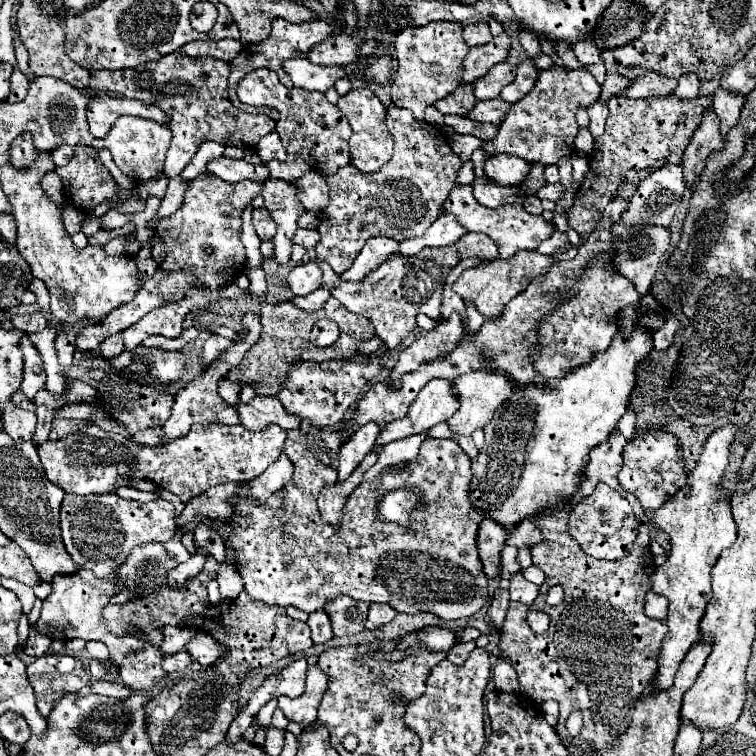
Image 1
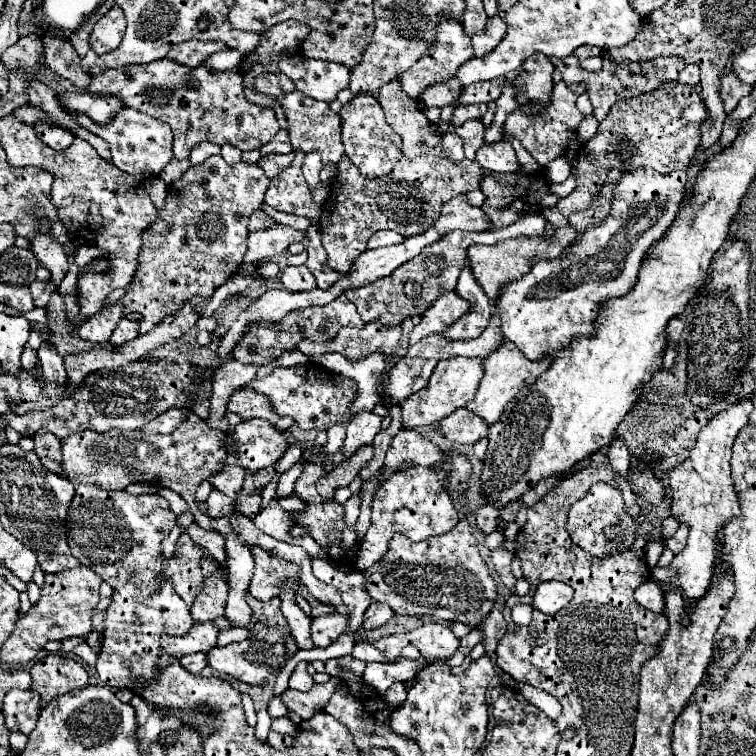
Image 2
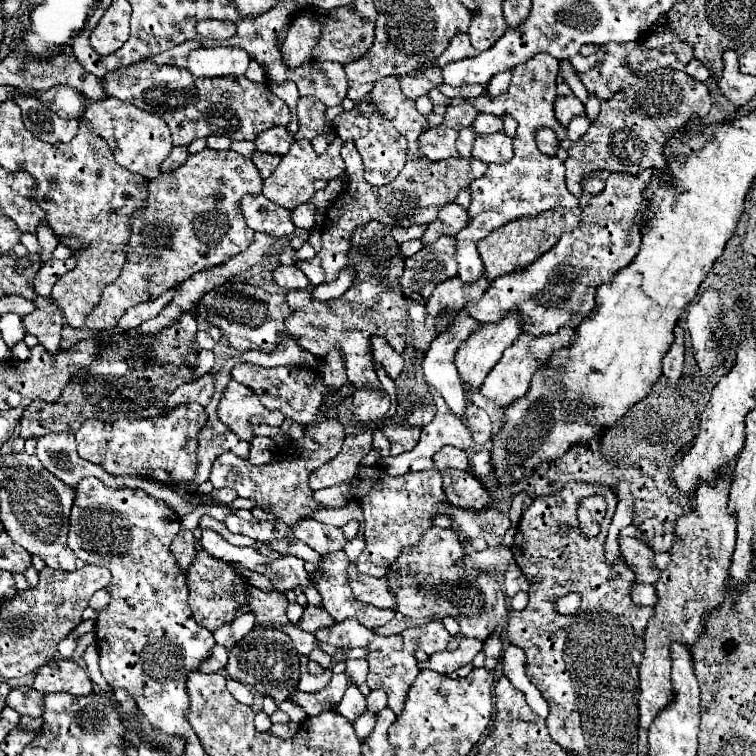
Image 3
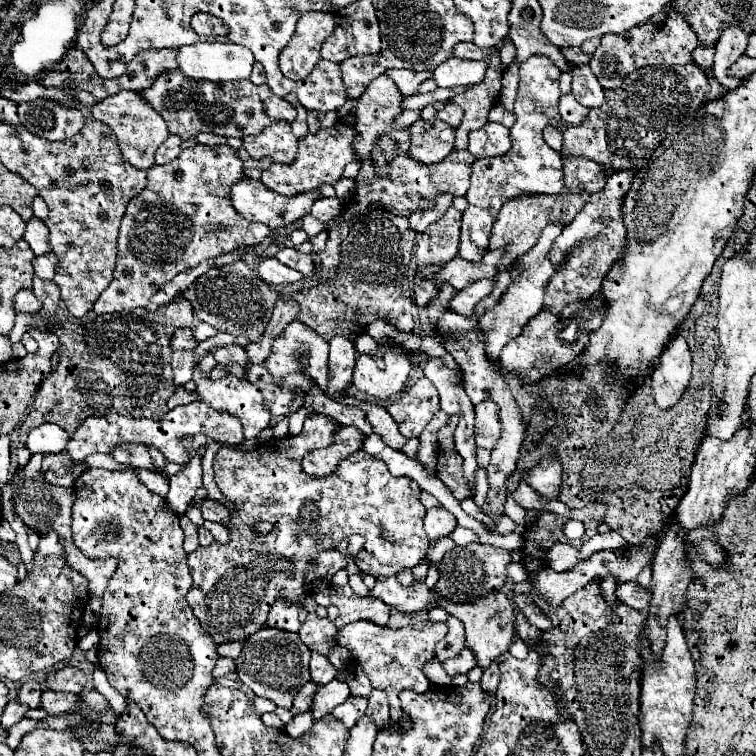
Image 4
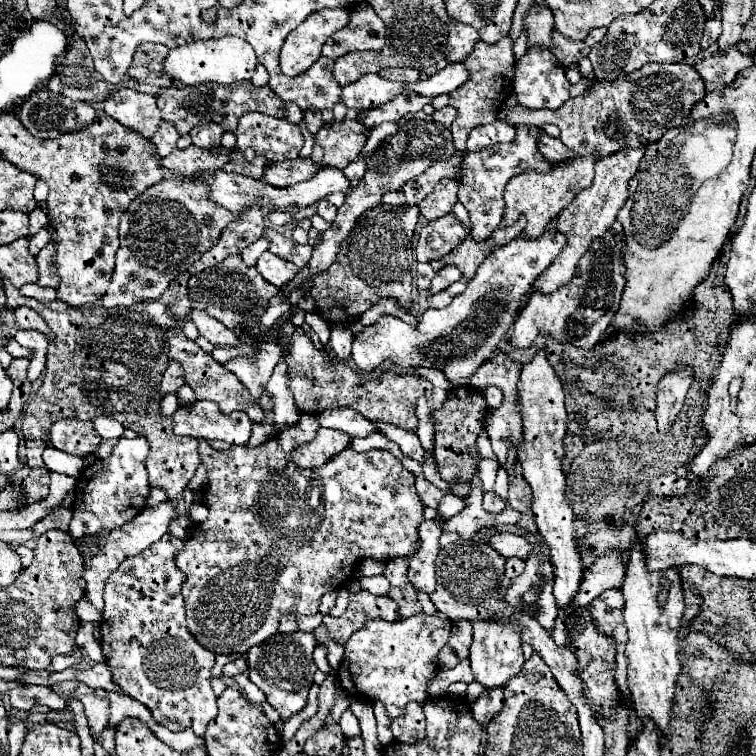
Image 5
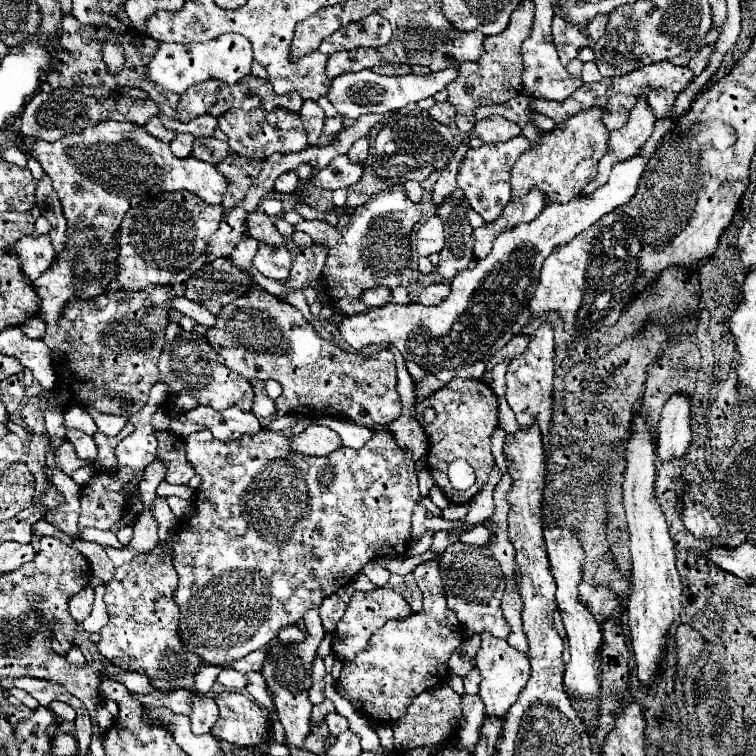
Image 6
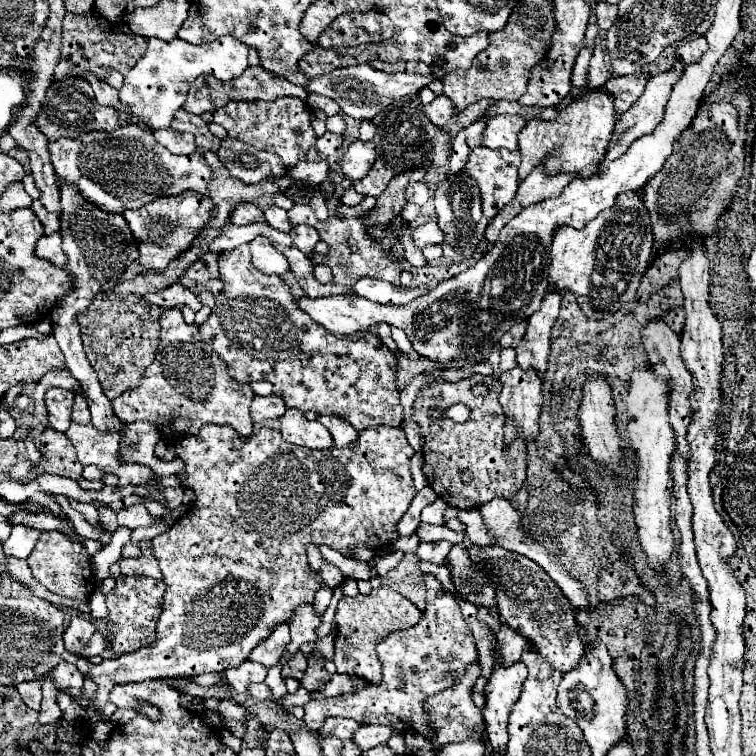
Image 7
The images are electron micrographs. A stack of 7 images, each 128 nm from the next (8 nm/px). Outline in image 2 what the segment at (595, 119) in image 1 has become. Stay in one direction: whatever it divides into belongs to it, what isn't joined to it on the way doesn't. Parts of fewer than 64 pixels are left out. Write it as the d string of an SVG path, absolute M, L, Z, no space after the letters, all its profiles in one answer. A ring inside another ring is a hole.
M602 52L602 70L598 72L586 72L580 68L578 58L570 56L564 60L556 60L552 58L552 64L562 72L562 80L564 82L584 82L586 84L586 92L590 96L590 102L594 106L594 116L602 122L604 116L608 114L608 108L612 104L616 104L620 98L628 98L628 96L638 96L644 92L652 92L652 88L656 88L660 82L664 80L676 80L678 74L684 70L684 60L680 56L660 56L654 58L650 62L628 62L628 64L616 64L612 62L608 52Z

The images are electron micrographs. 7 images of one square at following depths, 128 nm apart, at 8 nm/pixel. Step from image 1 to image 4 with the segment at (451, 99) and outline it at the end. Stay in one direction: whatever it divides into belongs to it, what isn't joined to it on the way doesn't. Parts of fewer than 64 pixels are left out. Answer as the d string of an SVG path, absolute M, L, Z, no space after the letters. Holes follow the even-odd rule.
M388 70L386 76L394 80L398 90L402 92L402 96L410 96L410 94L416 94L420 82L424 82L432 74L430 72L414 72L414 70Z

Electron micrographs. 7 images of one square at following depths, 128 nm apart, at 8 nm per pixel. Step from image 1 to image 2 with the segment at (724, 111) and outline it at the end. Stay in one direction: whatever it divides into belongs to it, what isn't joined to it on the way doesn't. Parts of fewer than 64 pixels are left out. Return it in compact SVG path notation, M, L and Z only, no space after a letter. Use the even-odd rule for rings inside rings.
M726 72L722 76L722 84L720 84L720 94L722 94L722 100L724 100L724 110L726 112L732 112L740 98L748 96L752 92L752 84L746 84L742 82L734 72Z

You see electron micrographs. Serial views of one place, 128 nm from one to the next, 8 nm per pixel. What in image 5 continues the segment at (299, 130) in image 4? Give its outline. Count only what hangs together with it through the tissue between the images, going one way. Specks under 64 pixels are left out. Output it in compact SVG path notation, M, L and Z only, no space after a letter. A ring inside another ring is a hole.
M300 122L300 130L302 130L302 135L304 137L304 144L302 150L300 151L300 158L307 158L311 155L313 147L315 144L314 136L306 130L304 122Z

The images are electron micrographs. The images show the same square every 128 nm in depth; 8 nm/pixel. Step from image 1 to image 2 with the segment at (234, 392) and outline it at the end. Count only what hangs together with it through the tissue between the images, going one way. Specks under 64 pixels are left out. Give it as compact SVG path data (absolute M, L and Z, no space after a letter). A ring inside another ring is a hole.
M234 358L224 362L216 372L214 372L214 382L212 382L212 398L210 398L210 414L208 414L208 424L212 428L218 428L220 424L226 424L226 402L232 390L244 388L248 380L252 380L258 372L256 364L242 364Z

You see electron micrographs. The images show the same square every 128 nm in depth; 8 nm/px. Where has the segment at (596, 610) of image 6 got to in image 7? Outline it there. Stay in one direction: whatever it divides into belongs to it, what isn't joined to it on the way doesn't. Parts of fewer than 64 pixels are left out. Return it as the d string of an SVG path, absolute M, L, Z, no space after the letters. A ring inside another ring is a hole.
M494 498L494 500L486 502L486 504L482 504L478 510L480 510L480 514L482 514L484 526L486 526L486 530L488 530L488 534L490 534L490 538L492 538L494 544L498 544L498 546L502 546L502 548L506 548L506 550L518 552L518 554L522 554L522 556L526 556L526 558L530 558L530 560L534 560L536 564L540 564L540 566L548 572L548 576L560 586L560 590L566 594L566 598L568 598L576 608L588 608L588 598L586 598L586 592L582 590L580 582L574 580L574 578L570 578L570 576L566 574L566 570L554 560L552 554L548 554L548 550L546 550L540 542L530 540L530 538L520 530L520 526L518 526L518 522L520 522L520 512L512 506L510 500Z

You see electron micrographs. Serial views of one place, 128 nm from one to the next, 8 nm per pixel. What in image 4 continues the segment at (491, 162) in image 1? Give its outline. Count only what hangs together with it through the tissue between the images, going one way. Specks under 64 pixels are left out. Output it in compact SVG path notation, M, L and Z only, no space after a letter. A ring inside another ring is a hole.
M488 122L484 128L474 130L470 134L468 152L476 158L486 156L502 156L510 148L510 132L504 124Z

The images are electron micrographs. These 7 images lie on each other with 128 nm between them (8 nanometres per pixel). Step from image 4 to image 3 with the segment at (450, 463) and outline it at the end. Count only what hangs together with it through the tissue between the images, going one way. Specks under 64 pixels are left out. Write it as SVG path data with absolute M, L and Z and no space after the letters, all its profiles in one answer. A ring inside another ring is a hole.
M446 468L440 474L448 502L462 508L484 508L484 504L488 504L488 492L470 472Z

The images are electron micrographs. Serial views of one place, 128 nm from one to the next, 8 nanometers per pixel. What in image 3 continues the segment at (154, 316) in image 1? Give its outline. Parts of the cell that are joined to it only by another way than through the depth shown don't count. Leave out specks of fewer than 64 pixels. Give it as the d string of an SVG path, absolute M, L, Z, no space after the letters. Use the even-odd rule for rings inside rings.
M204 148L198 154L188 154L186 164L172 170L172 172L160 172L158 178L150 180L150 196L142 208L138 208L132 214L130 222L130 240L126 244L126 262L120 272L120 276L108 284L102 292L100 304L88 314L86 326L90 330L104 330L118 324L120 316L124 312L140 302L152 300L154 296L160 296L160 292L166 292L172 288L172 284L184 282L192 272L200 272L204 268L222 264L224 260L232 258L234 254L244 252L254 240L254 230L246 224L242 212L240 212L240 196L244 194L260 194L262 192L262 178L252 164L250 158L244 158L236 154L234 150L212 150Z

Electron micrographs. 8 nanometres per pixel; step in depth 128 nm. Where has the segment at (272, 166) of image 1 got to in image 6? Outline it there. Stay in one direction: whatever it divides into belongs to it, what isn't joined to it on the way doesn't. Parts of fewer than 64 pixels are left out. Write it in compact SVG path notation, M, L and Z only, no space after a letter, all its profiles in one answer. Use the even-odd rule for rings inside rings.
M237 154L226 156L216 168L228 180L228 188L222 200L222 206L227 215L254 186L254 180L260 174L260 160L248 160Z

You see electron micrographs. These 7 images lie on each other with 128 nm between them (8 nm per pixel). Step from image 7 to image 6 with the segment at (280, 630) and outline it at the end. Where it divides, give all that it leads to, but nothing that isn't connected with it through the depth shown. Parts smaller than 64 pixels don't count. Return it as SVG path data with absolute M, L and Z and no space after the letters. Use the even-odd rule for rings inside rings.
M264 646L264 648L260 648L260 650L256 650L256 652L244 656L244 660L240 660L240 664L232 664L232 668L236 668L236 670L242 672L242 674L246 674L246 672L250 672L250 670L262 670L262 666L264 666L268 654L270 654L270 646Z

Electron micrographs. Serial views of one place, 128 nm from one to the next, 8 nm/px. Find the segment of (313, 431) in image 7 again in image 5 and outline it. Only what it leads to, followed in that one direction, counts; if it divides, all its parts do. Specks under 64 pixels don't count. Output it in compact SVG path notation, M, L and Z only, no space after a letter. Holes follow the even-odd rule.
M318 428L318 434L312 442L300 444L292 450L292 460L300 468L318 468L320 464L326 464L332 456L348 448L350 436L340 430L330 428Z

